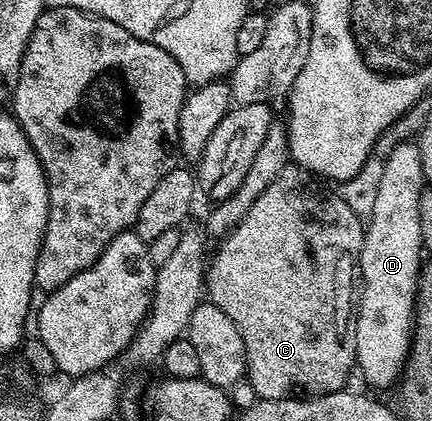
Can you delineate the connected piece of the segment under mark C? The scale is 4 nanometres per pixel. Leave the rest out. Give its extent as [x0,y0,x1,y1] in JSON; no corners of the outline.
[206,165,365,399]

